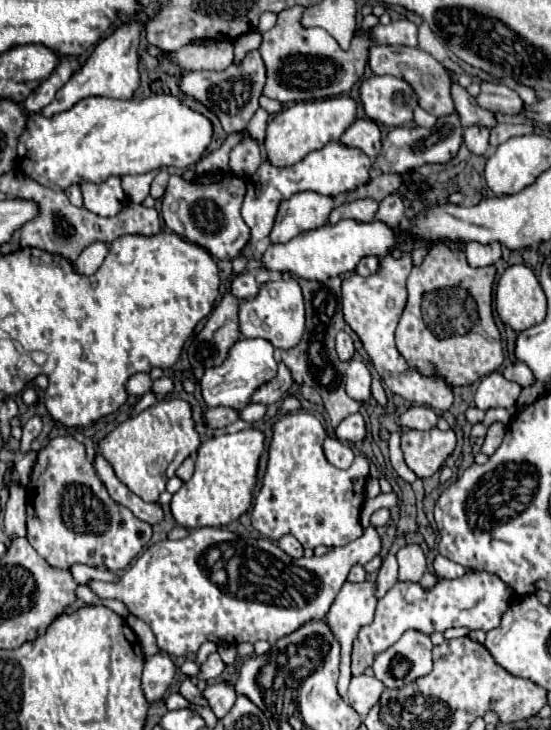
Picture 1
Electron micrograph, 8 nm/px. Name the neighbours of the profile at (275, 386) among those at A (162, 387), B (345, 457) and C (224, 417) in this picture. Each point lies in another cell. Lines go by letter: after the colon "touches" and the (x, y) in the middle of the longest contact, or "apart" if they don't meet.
A: apart
B: apart
C: apart

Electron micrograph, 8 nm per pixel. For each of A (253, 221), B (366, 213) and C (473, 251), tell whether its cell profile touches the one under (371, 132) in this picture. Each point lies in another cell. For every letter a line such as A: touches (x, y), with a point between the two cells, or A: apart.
A: touches (357, 148)
B: apart
C: apart

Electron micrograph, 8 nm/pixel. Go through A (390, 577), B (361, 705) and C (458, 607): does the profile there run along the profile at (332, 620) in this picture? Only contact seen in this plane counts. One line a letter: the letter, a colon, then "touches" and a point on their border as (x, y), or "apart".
A: touches (375, 588)
B: touches (348, 686)
C: touches (356, 637)

